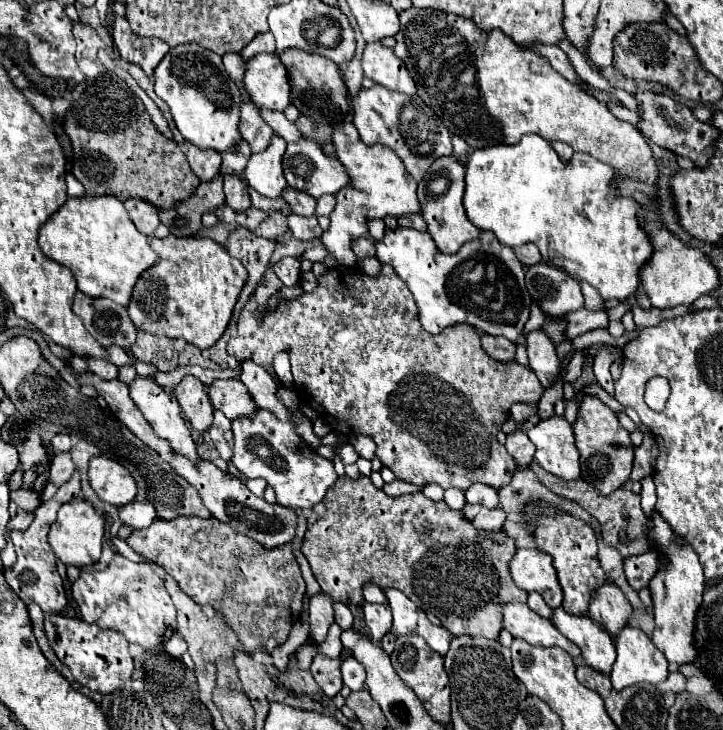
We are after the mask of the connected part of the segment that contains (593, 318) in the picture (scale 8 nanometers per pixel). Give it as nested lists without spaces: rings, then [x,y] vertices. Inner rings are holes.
[[[580,309],[580,311],[574,311],[574,313],[566,315],[564,319],[566,319],[566,323],[568,323],[570,339],[578,337],[580,333],[598,329],[598,327],[608,327],[608,313],[606,313],[606,311]]]

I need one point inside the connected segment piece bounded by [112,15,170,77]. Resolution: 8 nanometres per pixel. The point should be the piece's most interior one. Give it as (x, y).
(147, 53)

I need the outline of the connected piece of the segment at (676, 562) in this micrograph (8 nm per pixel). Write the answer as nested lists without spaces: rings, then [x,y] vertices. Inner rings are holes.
[[[658,513],[650,521],[648,535],[654,541],[654,549],[662,553],[662,561],[664,561],[664,567],[650,581],[650,591],[654,601],[654,621],[656,621],[652,643],[660,651],[664,651],[670,665],[692,663],[698,655],[694,645],[694,619],[696,619],[696,611],[702,605],[702,593],[706,581],[702,575],[702,567],[698,563],[698,555],[690,545],[678,547],[674,543],[674,531],[666,525],[666,521],[660,519]]]

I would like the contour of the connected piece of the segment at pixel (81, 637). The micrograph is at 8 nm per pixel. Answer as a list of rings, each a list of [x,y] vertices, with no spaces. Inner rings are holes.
[[[48,615],[44,621],[44,631],[50,647],[56,651],[58,659],[68,665],[74,679],[88,687],[90,691],[110,693],[124,685],[126,679],[132,677],[132,657],[128,653],[128,643],[118,631],[100,629],[94,623],[86,623],[80,617],[64,617],[64,615]]]

